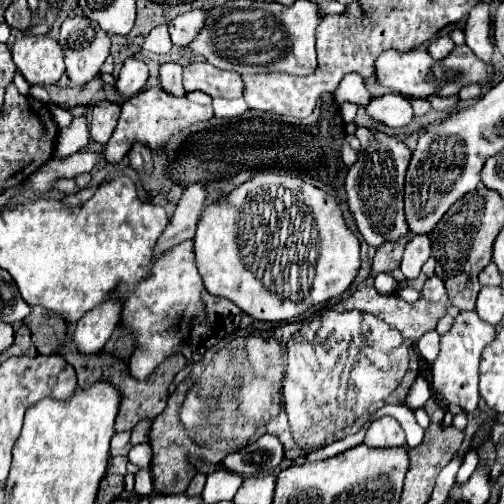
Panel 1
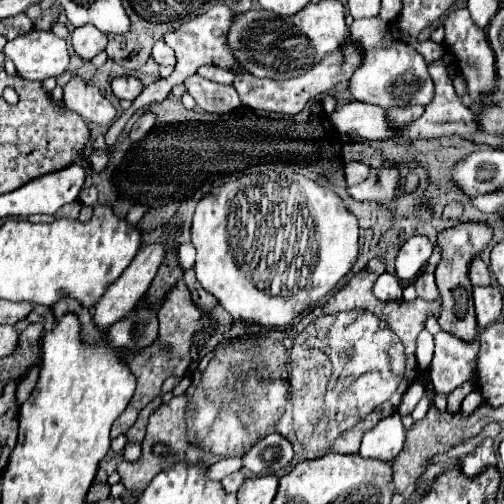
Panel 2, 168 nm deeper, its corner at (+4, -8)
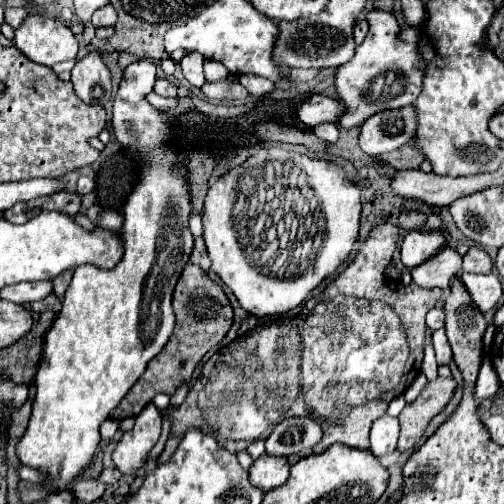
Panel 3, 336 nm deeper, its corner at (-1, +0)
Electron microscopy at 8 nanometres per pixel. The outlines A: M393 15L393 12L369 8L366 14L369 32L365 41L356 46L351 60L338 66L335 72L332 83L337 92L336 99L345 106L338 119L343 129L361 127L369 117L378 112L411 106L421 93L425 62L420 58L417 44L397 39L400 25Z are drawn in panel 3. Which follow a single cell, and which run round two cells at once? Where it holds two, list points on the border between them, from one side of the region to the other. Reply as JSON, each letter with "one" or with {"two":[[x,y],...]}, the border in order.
{"A":"one"}

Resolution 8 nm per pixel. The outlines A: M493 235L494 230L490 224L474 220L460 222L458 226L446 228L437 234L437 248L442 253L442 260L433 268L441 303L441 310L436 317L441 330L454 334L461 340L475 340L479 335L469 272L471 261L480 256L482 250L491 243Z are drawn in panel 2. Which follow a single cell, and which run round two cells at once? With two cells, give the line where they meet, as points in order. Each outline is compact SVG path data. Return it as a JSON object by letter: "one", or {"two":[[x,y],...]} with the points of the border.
{"A":"one"}

